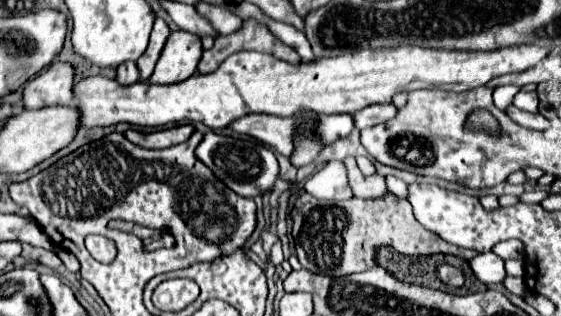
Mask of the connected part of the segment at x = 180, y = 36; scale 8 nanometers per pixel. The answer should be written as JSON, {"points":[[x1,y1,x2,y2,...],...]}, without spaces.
{"points":[[182,29,172,31,150,77,150,83,164,85,188,79,196,71,200,57,202,57,202,41,198,35]]}

